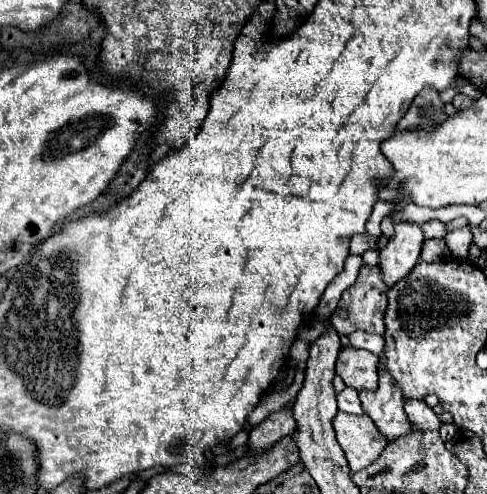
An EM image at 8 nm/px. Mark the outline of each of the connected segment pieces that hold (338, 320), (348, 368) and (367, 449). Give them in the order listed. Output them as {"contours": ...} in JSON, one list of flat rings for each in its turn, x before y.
{"contours":[[[378,265,362,267,358,281,342,293,338,307,330,317,330,323,340,335,350,335,354,331,368,331,368,333,384,335,384,311,388,307,388,297,386,297,388,289,390,287,384,283,382,271]],[[346,345,340,349,336,359,336,375,340,375,348,387,354,387,358,391,376,389,378,357,364,349,354,349]],[[340,411,334,417,334,429,352,473,374,463,388,445,368,415,350,415]]]}

